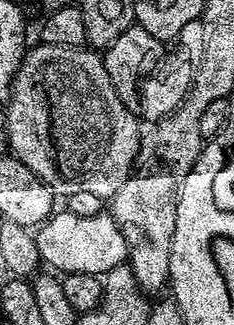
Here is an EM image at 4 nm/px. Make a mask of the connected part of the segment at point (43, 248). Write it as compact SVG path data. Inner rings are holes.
M66 209L52 214L51 218L39 224L35 231L37 251L44 264L47 263L59 273L76 275L85 273L102 277L113 265L121 265L127 259L127 242L117 225L117 221L109 213L97 217L77 217Z

